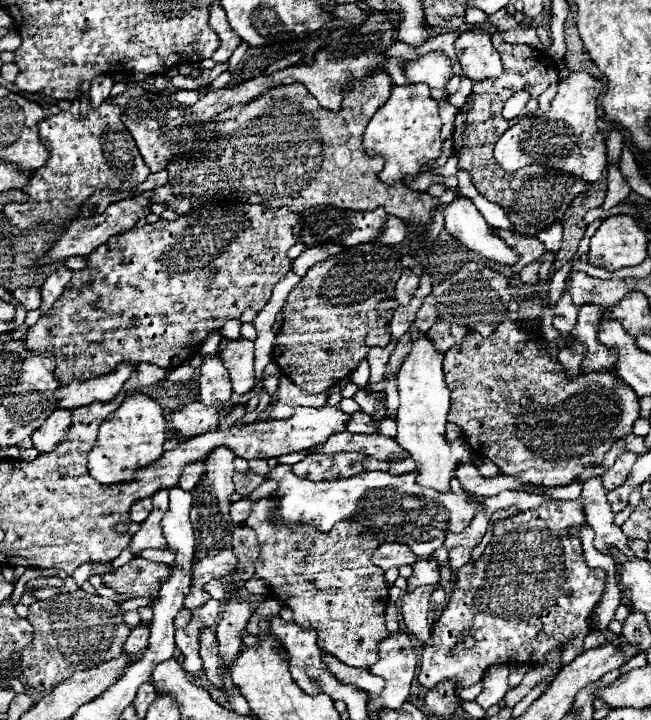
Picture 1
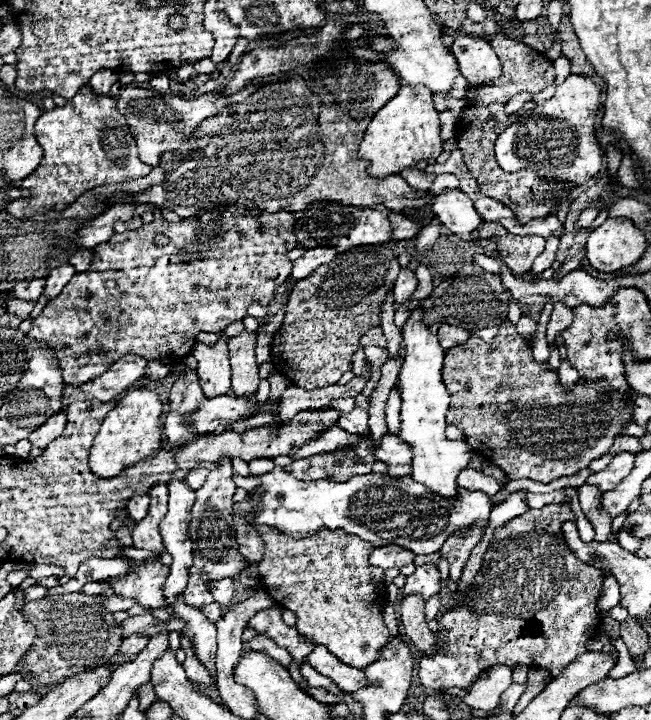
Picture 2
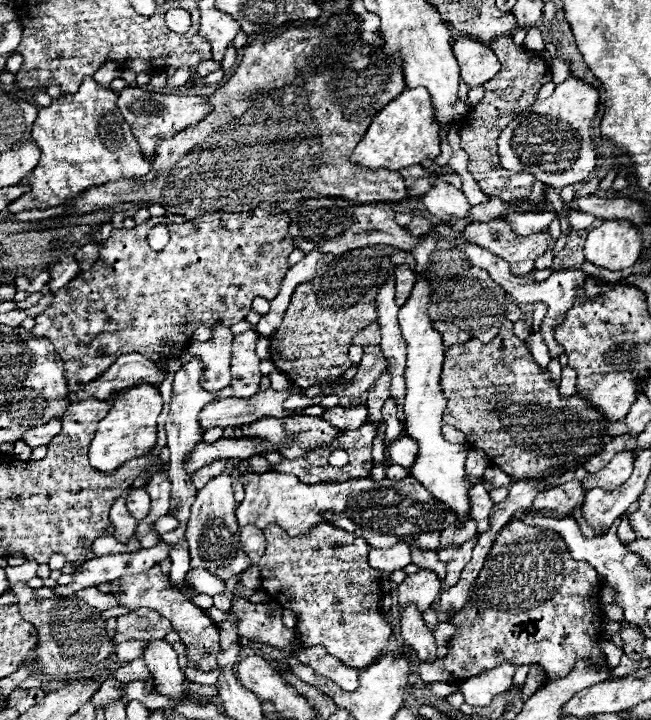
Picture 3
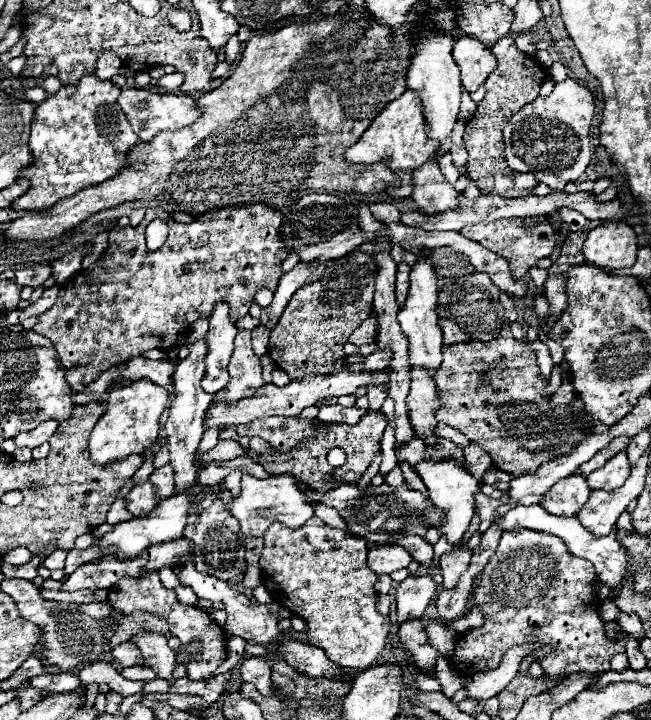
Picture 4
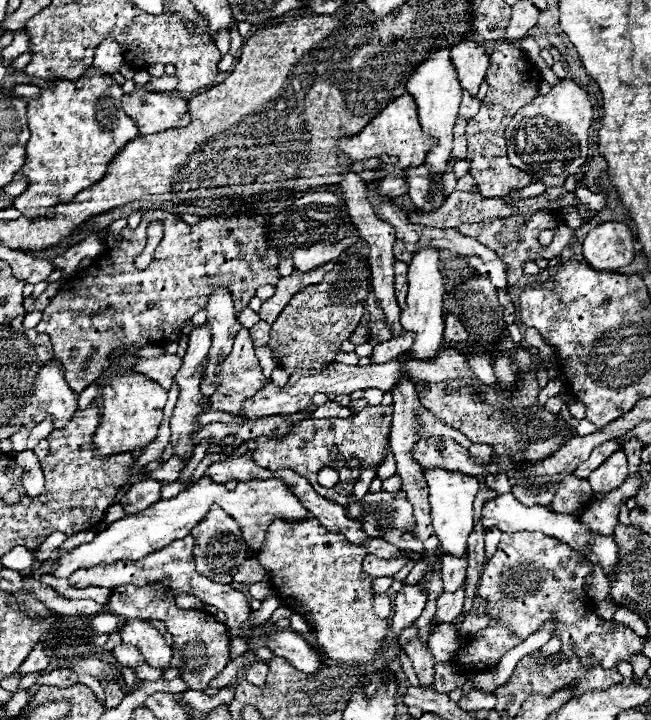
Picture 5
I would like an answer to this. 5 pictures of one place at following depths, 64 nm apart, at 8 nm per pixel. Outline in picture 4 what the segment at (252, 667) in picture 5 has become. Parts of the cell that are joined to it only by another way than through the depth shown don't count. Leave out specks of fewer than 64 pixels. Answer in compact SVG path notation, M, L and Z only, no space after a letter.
M248 658L242 666L240 666L240 676L244 682L250 682L256 686L256 690L264 696L280 696L276 694L274 686L272 686L272 668L264 658Z

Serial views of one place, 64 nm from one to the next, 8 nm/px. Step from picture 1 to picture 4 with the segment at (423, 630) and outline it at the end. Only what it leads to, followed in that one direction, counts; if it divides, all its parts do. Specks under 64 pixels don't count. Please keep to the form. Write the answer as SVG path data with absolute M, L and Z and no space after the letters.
M408 618L408 622L400 624L400 632L398 632L402 644L406 646L406 650L412 652L416 666L426 672L432 670L432 666L436 664L438 652L436 648L430 644L430 638L426 634L424 622L418 618Z

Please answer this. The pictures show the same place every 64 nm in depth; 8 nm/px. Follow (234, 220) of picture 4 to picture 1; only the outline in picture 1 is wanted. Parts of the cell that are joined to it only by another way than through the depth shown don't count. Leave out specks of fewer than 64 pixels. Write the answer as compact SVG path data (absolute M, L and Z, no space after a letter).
M218 202L202 204L178 220L158 220L144 228L132 228L110 238L86 256L86 266L74 270L72 280L52 310L42 316L26 334L32 354L50 352L56 358L56 378L60 384L90 380L110 374L120 362L150 362L164 370L174 370L188 362L204 338L222 328L226 320L238 320L246 308L260 312L272 296L274 284L292 268L286 252L298 242L304 218L288 216L288 206L270 208L266 204Z

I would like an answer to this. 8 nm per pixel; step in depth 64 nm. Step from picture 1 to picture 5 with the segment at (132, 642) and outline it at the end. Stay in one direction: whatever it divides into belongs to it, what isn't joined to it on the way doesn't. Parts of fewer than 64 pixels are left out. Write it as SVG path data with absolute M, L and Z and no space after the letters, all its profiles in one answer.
M128 644L116 646L116 648L112 650L112 654L114 654L114 658L116 658L122 666L126 666L126 668L136 668L138 664L144 662L144 656L142 656L134 646L128 646Z

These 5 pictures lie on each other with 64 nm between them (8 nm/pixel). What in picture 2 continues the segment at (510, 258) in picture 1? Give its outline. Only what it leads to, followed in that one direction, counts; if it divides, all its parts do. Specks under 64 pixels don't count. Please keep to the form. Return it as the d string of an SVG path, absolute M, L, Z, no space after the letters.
M446 190L444 194L436 196L436 200L432 202L432 212L440 218L450 234L456 234L466 242L476 242L476 246L480 246L484 254L498 254L496 242L484 242L472 236L476 226L480 226L482 218L464 192Z

